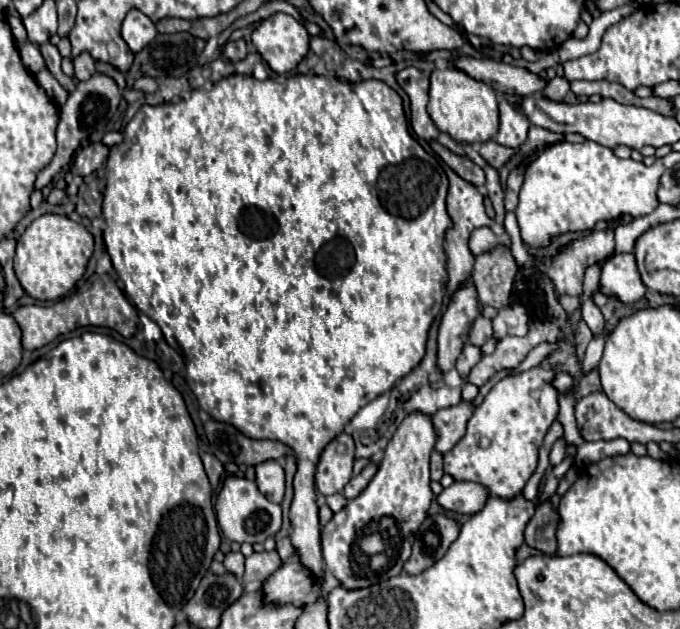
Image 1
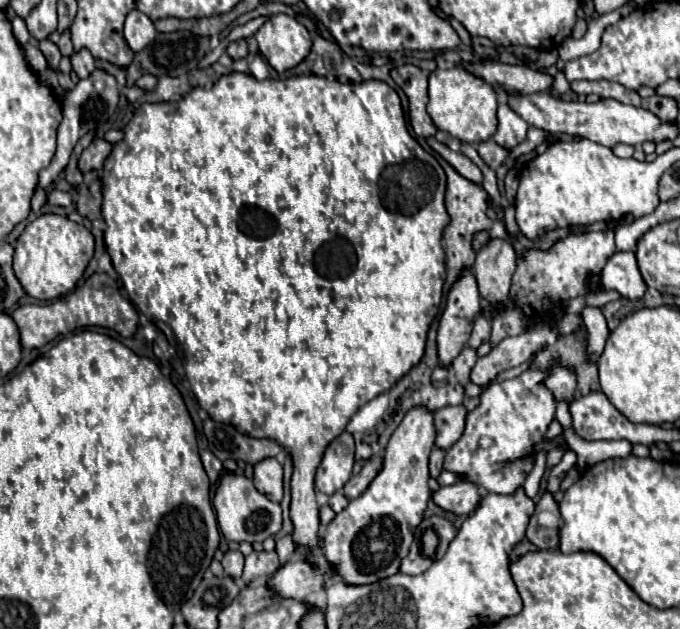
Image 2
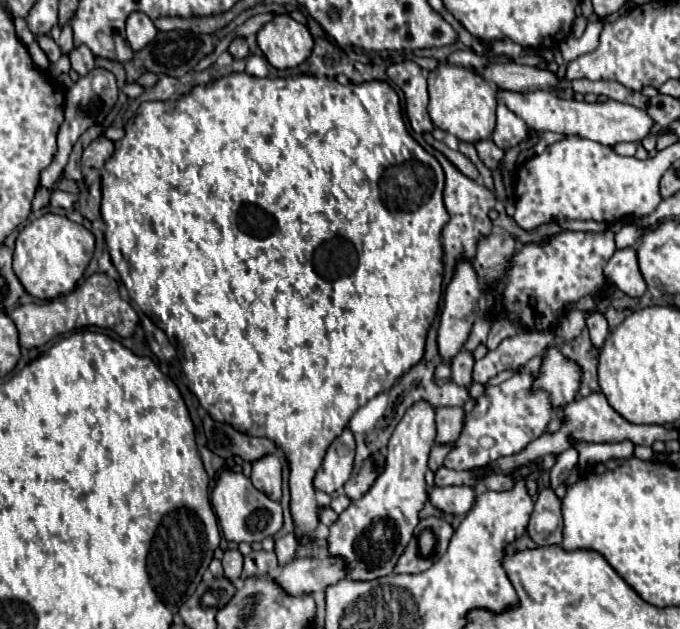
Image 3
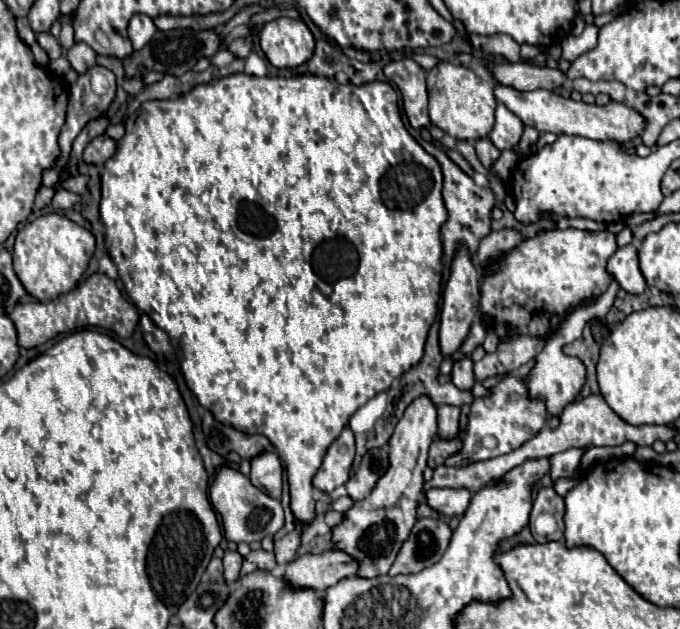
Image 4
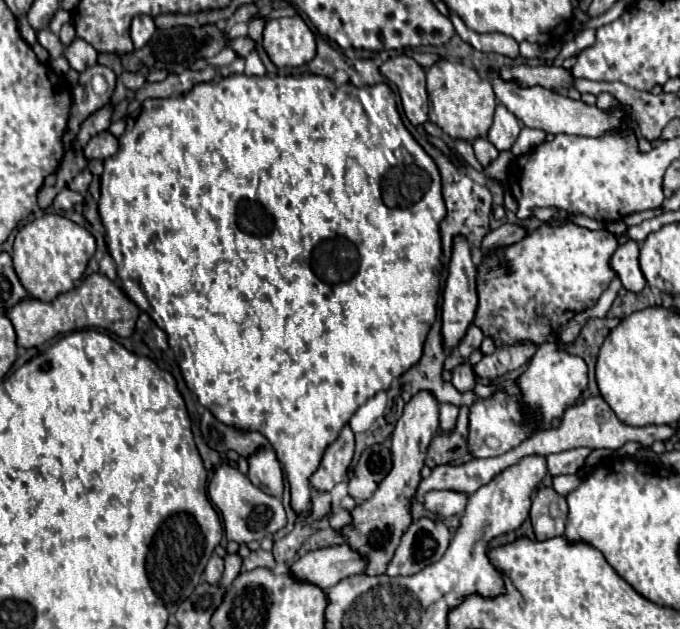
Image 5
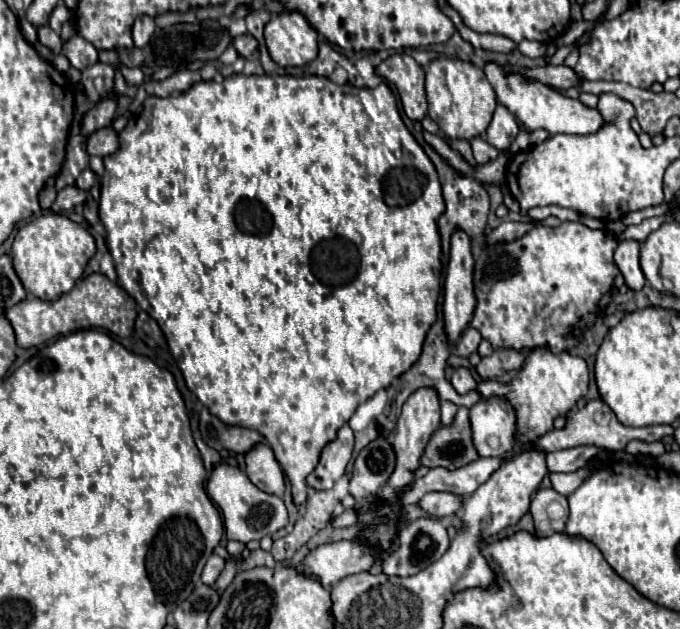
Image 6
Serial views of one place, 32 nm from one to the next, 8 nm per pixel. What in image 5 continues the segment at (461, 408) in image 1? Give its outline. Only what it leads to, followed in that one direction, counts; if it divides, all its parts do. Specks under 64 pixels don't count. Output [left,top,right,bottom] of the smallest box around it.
[440,404,458,430]

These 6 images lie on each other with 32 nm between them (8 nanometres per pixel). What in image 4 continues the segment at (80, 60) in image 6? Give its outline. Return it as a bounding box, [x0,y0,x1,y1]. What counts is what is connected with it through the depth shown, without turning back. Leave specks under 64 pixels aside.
[66,42,96,74]

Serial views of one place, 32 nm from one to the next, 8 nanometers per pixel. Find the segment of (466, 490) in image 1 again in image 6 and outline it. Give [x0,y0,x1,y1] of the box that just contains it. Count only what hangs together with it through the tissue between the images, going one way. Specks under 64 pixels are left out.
[418,492,462,518]

